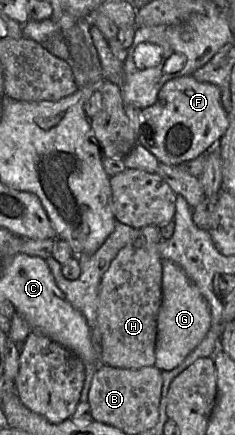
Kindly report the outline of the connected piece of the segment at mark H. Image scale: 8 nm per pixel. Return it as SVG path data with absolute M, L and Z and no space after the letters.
M154 225L145 226L139 229L139 235L122 248L117 256L113 259L109 269L104 274L101 284L99 287L98 294L98 306L97 306L97 317L98 325L100 328L101 339L100 339L100 365L105 365L113 368L120 369L141 369L145 367L151 367L155 364L155 347L157 339L157 315L162 303L162 277L163 277L163 266L162 257L159 252L159 244L162 240L162 234L160 228Z

